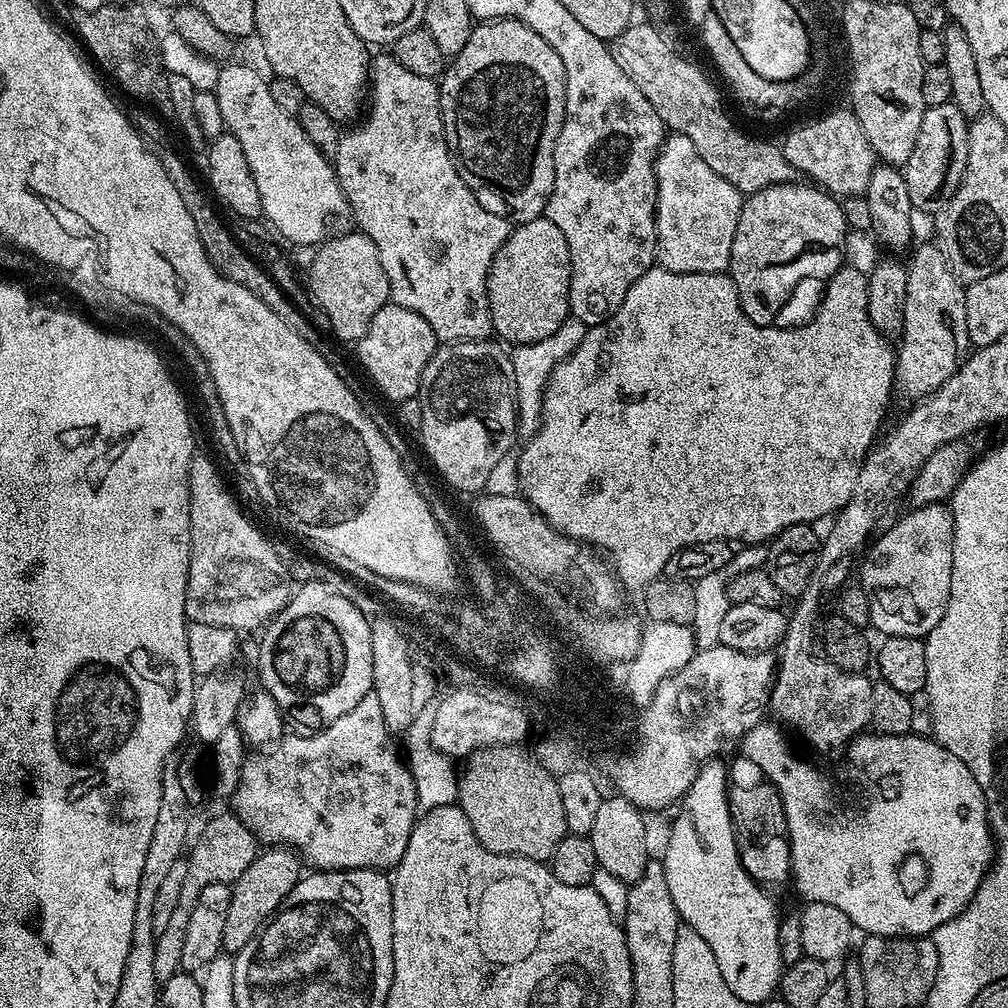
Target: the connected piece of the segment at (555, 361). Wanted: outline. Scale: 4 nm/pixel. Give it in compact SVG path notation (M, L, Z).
M569 318L550 334L550 338L542 338L542 342L533 344L517 344L511 349L510 355L514 366L514 382L516 383L516 415L518 417L518 432L521 437L533 436L540 427L540 411L544 408L544 385L554 369L566 359L582 342L588 333L589 325L581 320Z

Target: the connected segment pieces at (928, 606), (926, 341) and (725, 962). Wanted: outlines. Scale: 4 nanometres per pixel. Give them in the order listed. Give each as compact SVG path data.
M943 503L912 508L897 524L892 524L867 549L868 557L864 565L859 565L858 583L866 590L866 598L870 598L870 625L873 629L890 636L927 637L938 622L946 614L946 606L950 598L950 574L952 573L952 543L954 542L954 522L951 507Z
M939 243L924 244L911 253L912 261L907 261L908 277L906 278L906 310L904 311L904 332L898 338L900 352L895 353L896 378L895 391L898 396L911 402L919 402L934 396L936 391L955 374L962 364L960 348L956 345L956 332L963 329L966 318L965 285L952 273L948 260L944 257L944 250Z
M713 758L700 765L696 775L692 777L692 785L688 787L688 792L679 805L679 808L681 807L680 813L677 814L676 821L672 824L672 833L668 836L668 845L665 846L664 853L662 853L664 869L666 870L666 886L670 886L670 898L674 898L674 906L678 910L681 921L687 927L698 930L698 934L702 934L702 938L706 938L706 946L710 946L710 950L714 950L718 970L722 970L722 978L726 978L726 986L730 986L730 990L734 990L734 994L738 998L742 998L742 1002L746 1002L749 1006L758 1006L764 1000L773 999L780 982L782 965L780 962L780 947L778 946L778 926L782 916L781 913L776 913L775 902L764 893L767 891L755 880L752 880L750 874L746 874L746 870L742 866L740 855L736 849L736 836L732 832L732 819L728 809L729 786L726 783L726 768L723 763L720 765L718 760Z

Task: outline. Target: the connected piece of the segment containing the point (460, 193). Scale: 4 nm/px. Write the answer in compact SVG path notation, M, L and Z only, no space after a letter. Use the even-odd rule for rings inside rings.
M395 55L380 56L377 60L375 57L370 64L370 103L367 105L366 115L359 121L359 124L360 128L354 129L353 132L345 131L341 135L340 141L336 143L334 167L338 182L348 199L348 205L352 208L355 227L367 234L370 242L374 242L374 246L378 246L378 258L382 262L382 270L386 270L386 278L390 282L391 303L402 306L406 310L414 310L414 314L426 318L426 322L430 322L430 330L434 330L437 341L489 339L493 335L493 330L490 302L488 301L488 271L498 250L506 242L510 224L507 224L498 213L483 208L479 198L476 197L479 195L460 177L460 171L456 169L456 163L452 161L452 153L448 151L448 143L444 137L444 119L440 113L439 83L433 77L414 74L411 70L406 70L406 66L402 66L402 62L398 62Z

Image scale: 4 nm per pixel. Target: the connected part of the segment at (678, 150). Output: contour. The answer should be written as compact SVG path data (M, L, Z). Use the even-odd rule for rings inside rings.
M669 135L656 156L656 264L671 272L728 272L742 194L714 174L690 138Z

